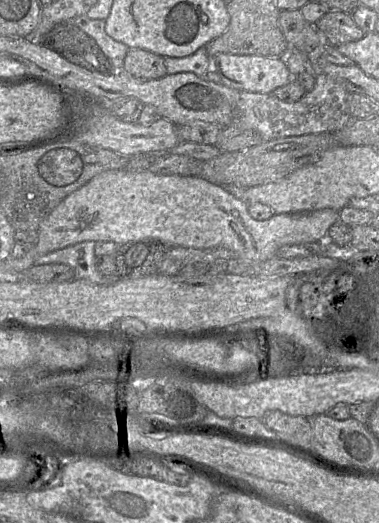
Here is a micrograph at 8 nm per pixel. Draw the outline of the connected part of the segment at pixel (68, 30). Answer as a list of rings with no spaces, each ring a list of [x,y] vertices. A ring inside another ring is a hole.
[[[74,19],[65,20],[53,26],[52,29],[47,34],[43,35],[41,37],[41,44],[39,45],[44,46],[45,48],[53,52],[56,52],[69,62],[81,66],[92,72],[107,73],[113,71],[121,71],[121,70],[114,70],[112,68],[111,61],[105,56],[105,54],[99,48],[95,40],[89,36],[86,37],[84,34],[85,33],[76,24],[74,24]]]

